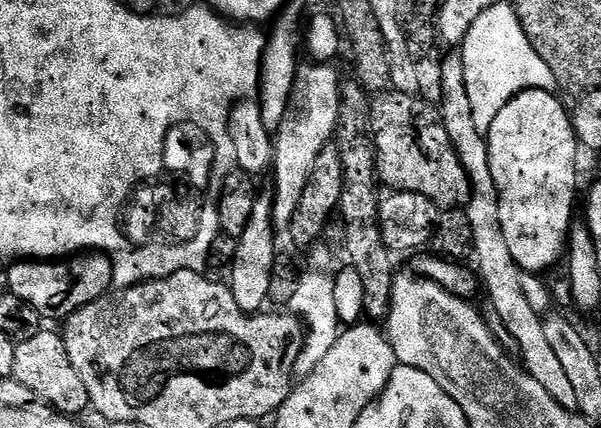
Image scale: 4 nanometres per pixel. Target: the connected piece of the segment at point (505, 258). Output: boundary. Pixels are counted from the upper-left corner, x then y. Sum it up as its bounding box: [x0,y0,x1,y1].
[438,53,577,411]

